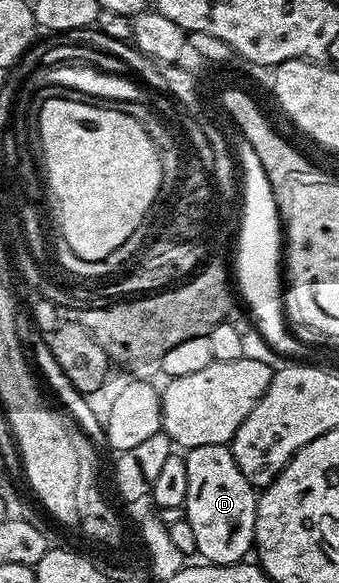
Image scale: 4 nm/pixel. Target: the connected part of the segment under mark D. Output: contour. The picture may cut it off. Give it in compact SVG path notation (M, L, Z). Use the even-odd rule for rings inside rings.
M204 444L185 451L184 457L188 468L186 522L192 524L197 553L216 566L231 566L233 562L243 561L254 546L258 507L255 487L250 485L244 472L240 472L229 445Z

